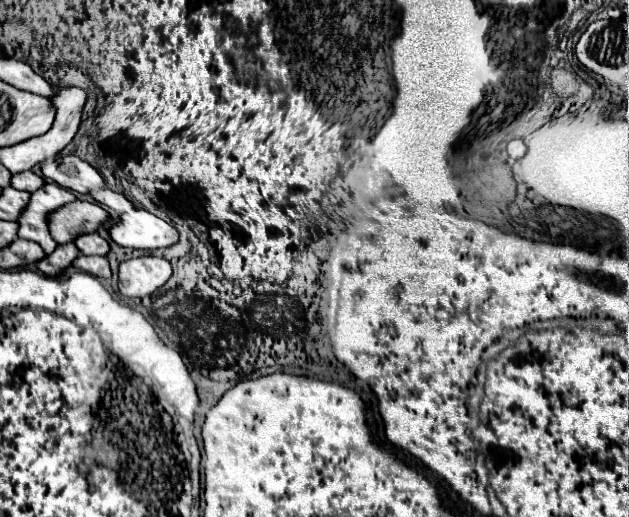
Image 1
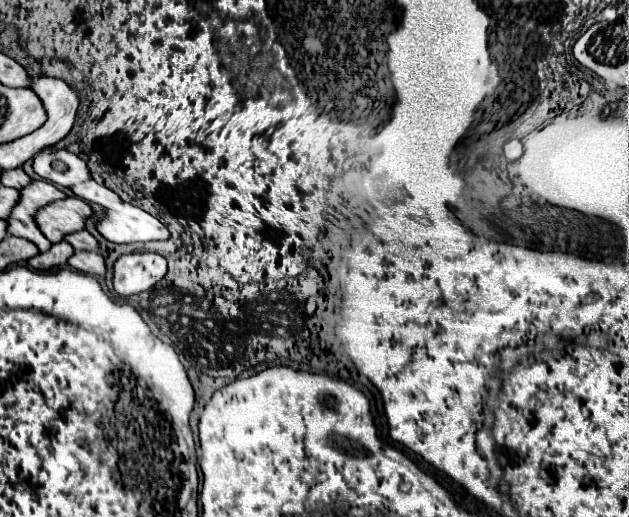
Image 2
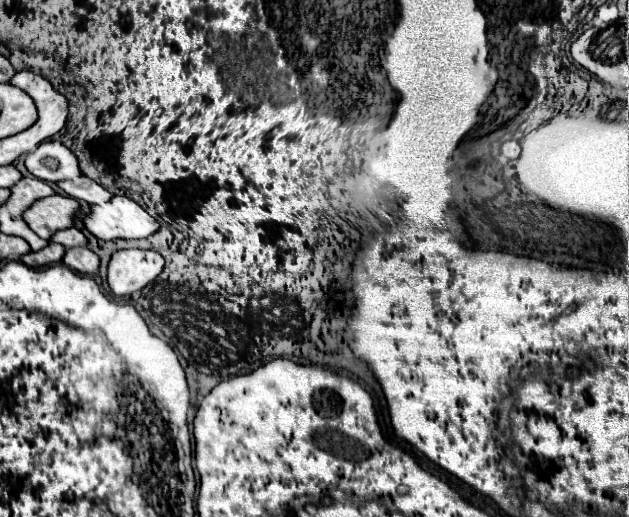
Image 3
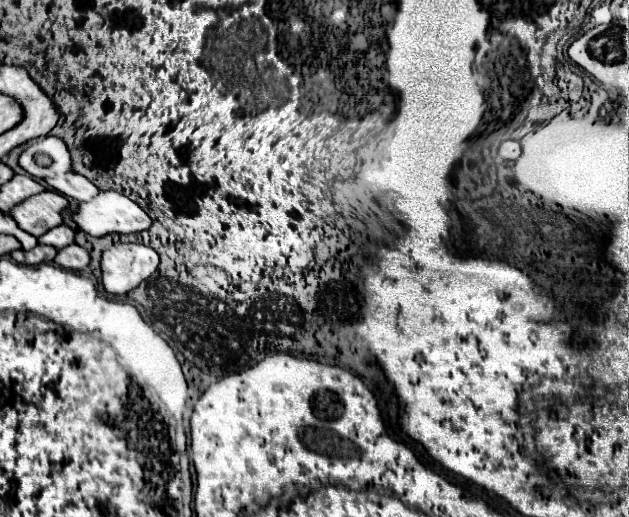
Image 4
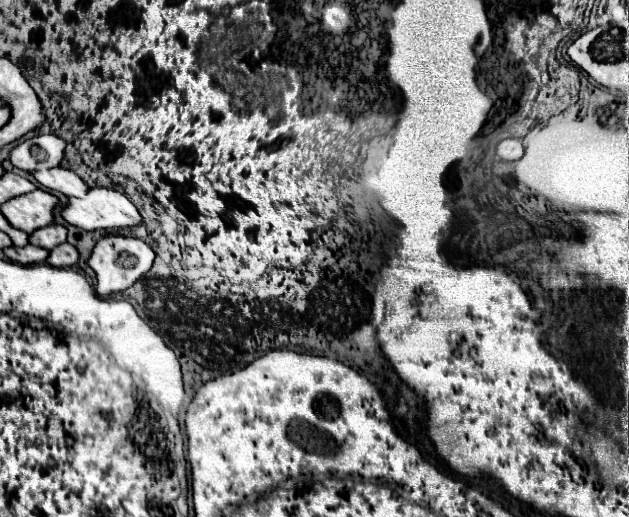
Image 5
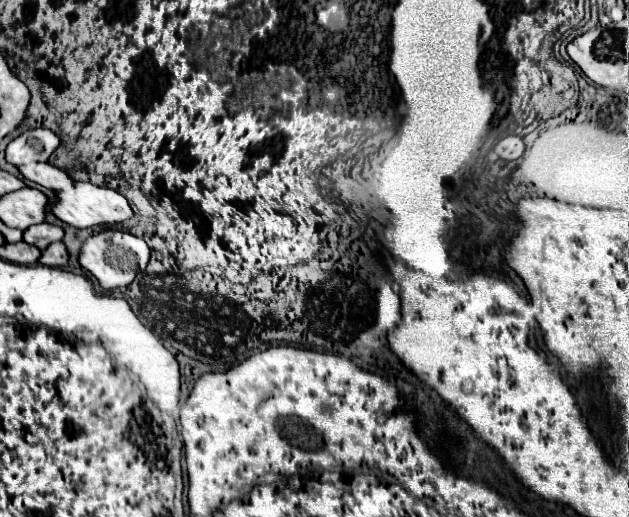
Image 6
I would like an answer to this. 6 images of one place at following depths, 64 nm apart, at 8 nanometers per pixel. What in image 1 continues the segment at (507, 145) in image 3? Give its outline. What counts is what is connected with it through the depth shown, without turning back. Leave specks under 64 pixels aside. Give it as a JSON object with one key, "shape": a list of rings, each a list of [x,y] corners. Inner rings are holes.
{"shape":[[[510,140],[506,150],[508,150],[508,156],[510,156],[510,162],[520,160],[520,158],[526,154],[526,146],[524,146],[522,140]]]}

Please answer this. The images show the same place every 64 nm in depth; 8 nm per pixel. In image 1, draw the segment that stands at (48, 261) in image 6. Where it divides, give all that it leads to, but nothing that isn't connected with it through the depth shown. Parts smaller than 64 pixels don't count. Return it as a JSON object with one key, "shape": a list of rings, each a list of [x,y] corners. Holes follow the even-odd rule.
{"shape":[[[80,254],[72,262],[72,266],[82,270],[82,272],[90,272],[92,276],[98,276],[98,278],[110,278],[110,266],[108,266],[108,260],[104,256],[84,256],[84,254]]]}

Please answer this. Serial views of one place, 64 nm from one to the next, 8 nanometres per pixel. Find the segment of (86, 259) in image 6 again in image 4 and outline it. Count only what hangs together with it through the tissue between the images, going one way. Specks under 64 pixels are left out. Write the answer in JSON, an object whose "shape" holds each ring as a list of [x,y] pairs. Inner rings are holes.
{"shape":[[[116,242],[102,252],[102,286],[108,294],[122,296],[144,282],[158,268],[158,254],[150,246]]]}

